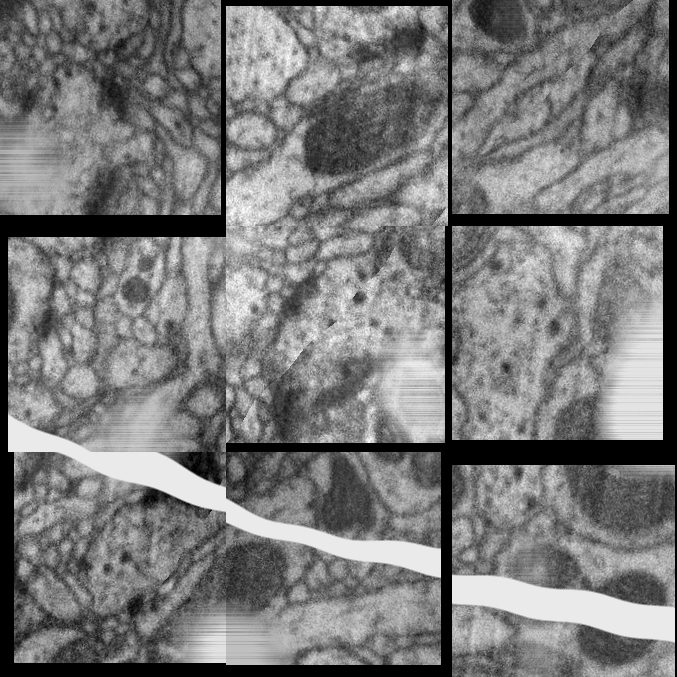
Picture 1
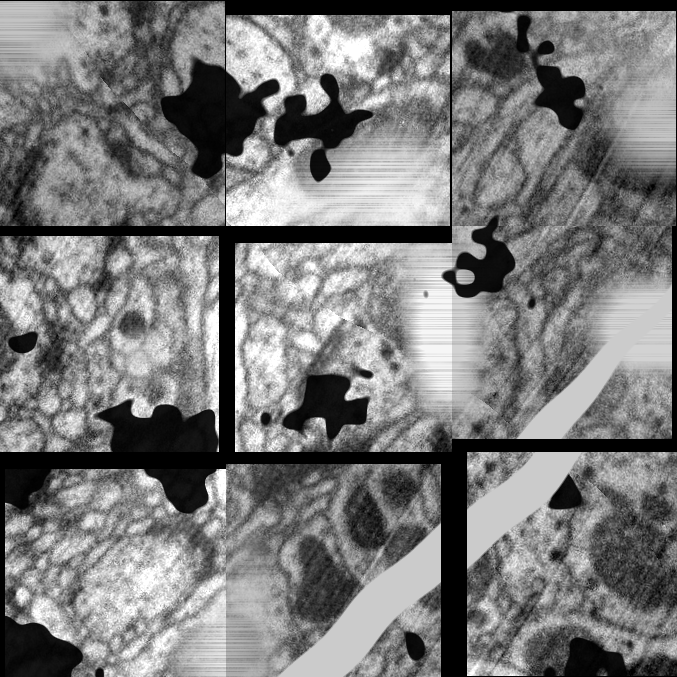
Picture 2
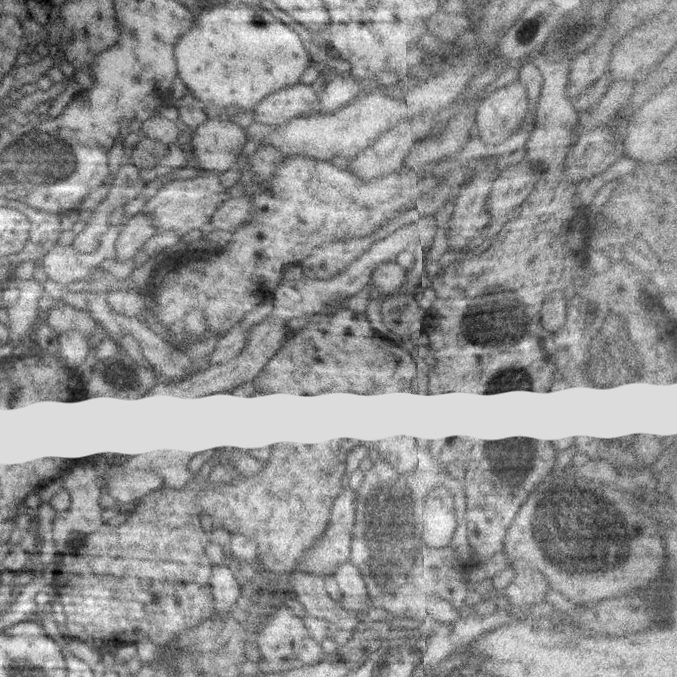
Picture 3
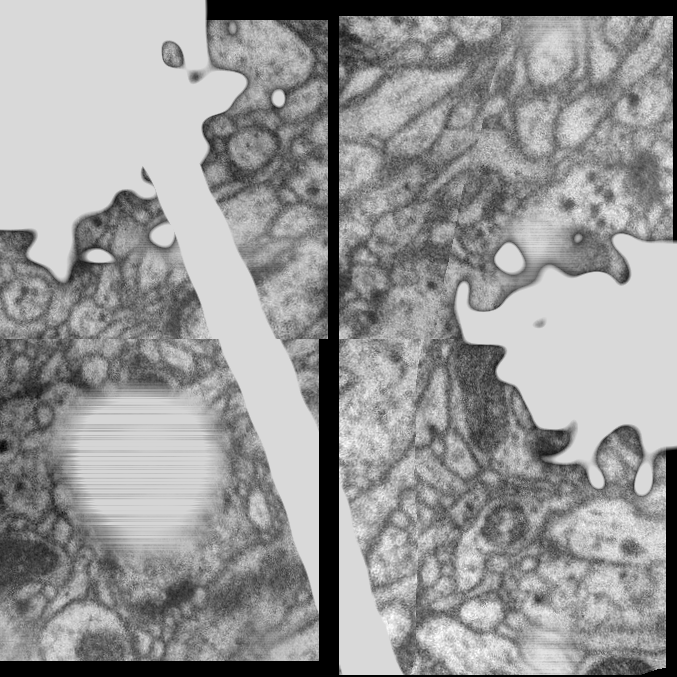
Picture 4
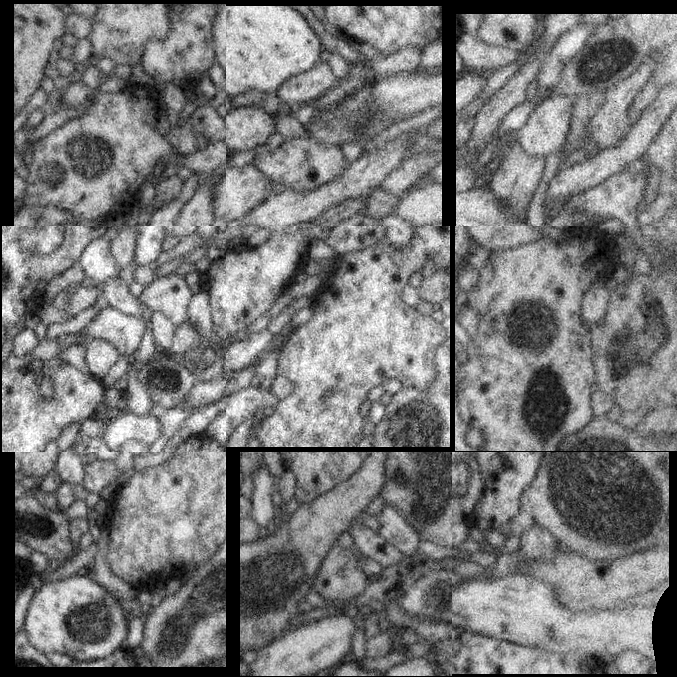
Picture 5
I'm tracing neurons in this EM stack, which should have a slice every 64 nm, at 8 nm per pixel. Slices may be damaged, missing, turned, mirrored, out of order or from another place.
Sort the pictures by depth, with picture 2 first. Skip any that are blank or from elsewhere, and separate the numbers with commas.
2, 1, 5, 4, 3

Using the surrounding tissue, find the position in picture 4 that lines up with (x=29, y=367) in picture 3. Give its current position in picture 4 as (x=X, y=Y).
(x=55, y=392)

